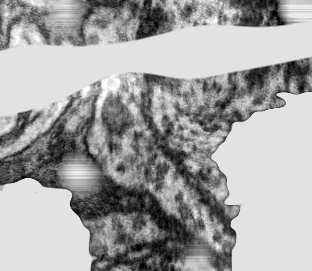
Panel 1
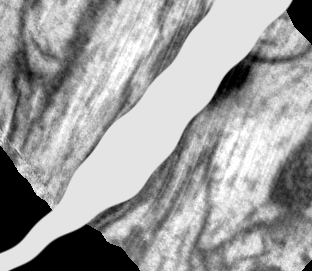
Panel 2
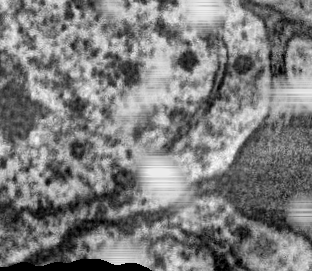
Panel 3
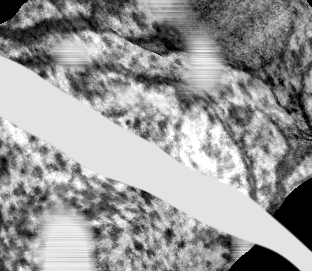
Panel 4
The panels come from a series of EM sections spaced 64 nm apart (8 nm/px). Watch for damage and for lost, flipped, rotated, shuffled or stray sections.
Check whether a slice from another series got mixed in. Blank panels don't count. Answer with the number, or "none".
2

